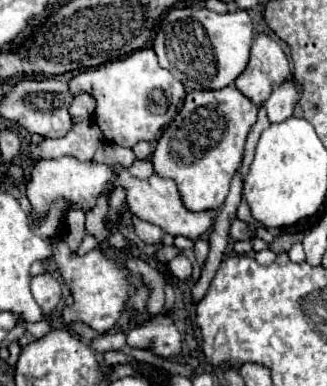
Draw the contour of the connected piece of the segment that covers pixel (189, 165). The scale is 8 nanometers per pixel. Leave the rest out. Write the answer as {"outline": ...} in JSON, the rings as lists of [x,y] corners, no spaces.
{"outline":[[[235,86],[187,94],[183,108],[159,138],[151,162],[161,178],[177,182],[183,204],[189,210],[201,212],[223,206],[231,176],[241,168],[245,140],[257,122],[257,110],[259,106],[247,100]]]}

